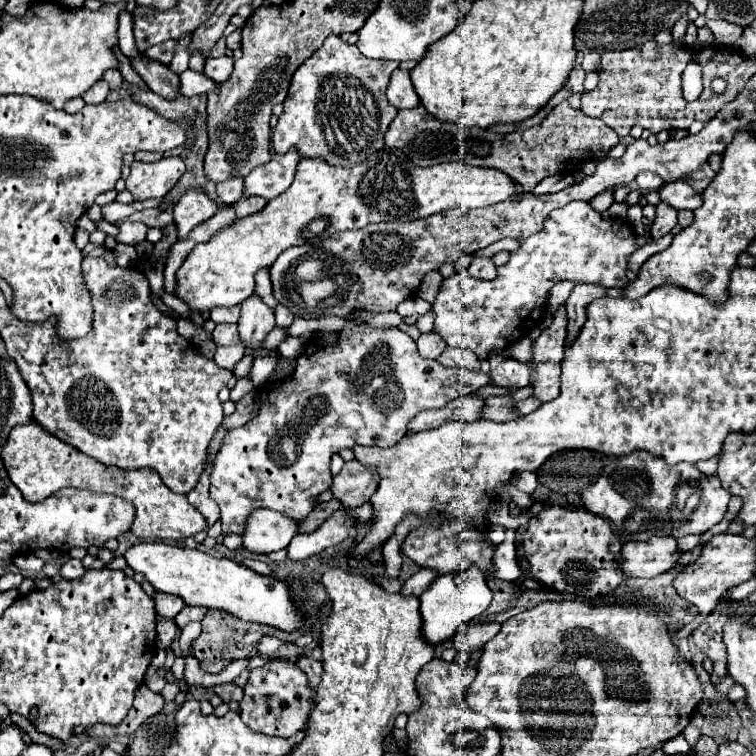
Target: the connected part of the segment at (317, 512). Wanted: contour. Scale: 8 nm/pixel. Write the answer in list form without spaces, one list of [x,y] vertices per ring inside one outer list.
[[[330,499],[326,503],[320,503],[314,507],[314,511],[300,523],[300,533],[310,533],[314,529],[318,529],[332,513],[336,513],[342,507],[342,503],[338,499]]]

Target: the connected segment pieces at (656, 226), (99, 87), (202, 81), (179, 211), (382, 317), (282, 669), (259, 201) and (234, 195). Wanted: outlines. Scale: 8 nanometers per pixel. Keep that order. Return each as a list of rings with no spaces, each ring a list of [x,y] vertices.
[[[658,203],[656,205],[656,221],[652,223],[652,229],[650,229],[650,233],[652,233],[652,237],[654,239],[660,239],[660,237],[664,237],[666,233],[670,233],[672,231],[672,227],[678,223],[678,211],[672,207],[672,205],[668,205],[668,203]]]
[[[96,81],[96,83],[82,95],[82,99],[84,99],[86,103],[96,105],[96,103],[102,103],[102,101],[106,99],[108,91],[110,91],[110,87],[108,87],[106,81]]]
[[[186,69],[180,73],[180,95],[192,97],[192,95],[202,95],[202,93],[212,93],[216,89],[216,83],[206,77],[204,73],[196,73],[192,69]]]
[[[188,191],[176,205],[174,205],[174,223],[178,229],[178,237],[186,239],[188,233],[208,221],[218,211],[216,203],[206,197],[202,191]]]
[[[356,311],[353,313],[356,323],[365,322],[372,327],[397,327],[403,324],[403,317],[397,312],[386,312],[374,314],[367,311]]]
[[[270,661],[264,667],[252,669],[244,699],[240,701],[242,721],[260,733],[292,737],[306,729],[310,709],[314,707],[314,691],[308,687],[306,673],[292,661]]]
[[[248,197],[248,199],[240,199],[234,209],[236,209],[236,215],[238,217],[248,217],[248,215],[254,215],[258,211],[262,211],[266,207],[266,199],[262,197]]]
[[[240,177],[216,183],[216,195],[218,195],[218,199],[222,203],[226,203],[226,205],[232,205],[234,201],[238,201],[242,197],[242,187],[244,187],[242,183],[244,181]]]

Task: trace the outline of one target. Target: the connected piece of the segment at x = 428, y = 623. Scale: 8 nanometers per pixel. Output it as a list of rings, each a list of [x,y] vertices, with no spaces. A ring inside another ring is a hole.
[[[470,567],[462,573],[440,575],[422,595],[420,595],[420,615],[422,615],[422,637],[438,645],[450,639],[464,623],[470,623],[474,617],[482,615],[492,601],[492,591],[486,585],[486,577],[480,569]]]

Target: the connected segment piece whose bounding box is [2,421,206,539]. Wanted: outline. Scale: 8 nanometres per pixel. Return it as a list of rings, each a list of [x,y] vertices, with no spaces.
[[[36,421],[18,425],[10,431],[2,449],[2,461],[10,481],[22,491],[26,501],[44,501],[50,493],[64,487],[126,497],[136,507],[132,533],[140,539],[184,539],[206,529],[204,515],[186,501],[186,495],[170,491],[154,469],[118,469],[114,465],[102,465],[100,461],[50,435]]]

